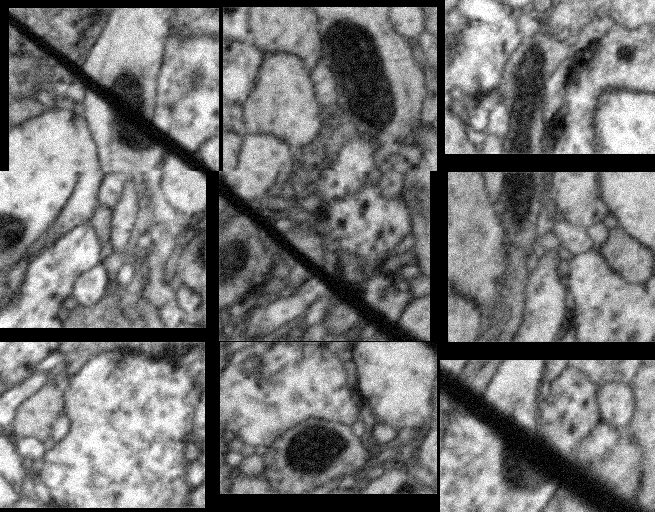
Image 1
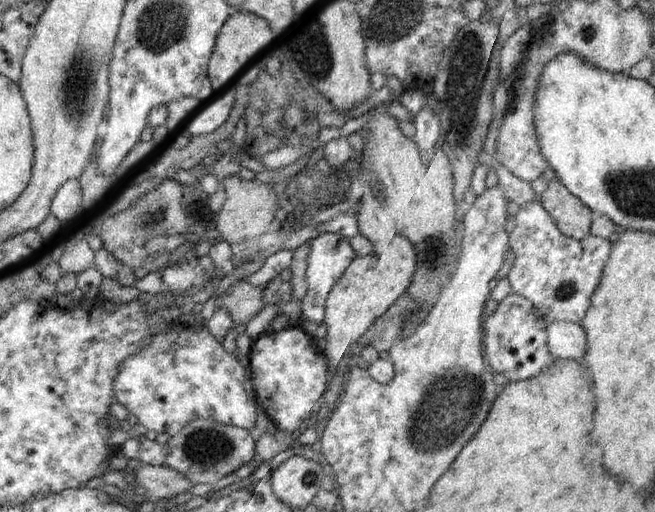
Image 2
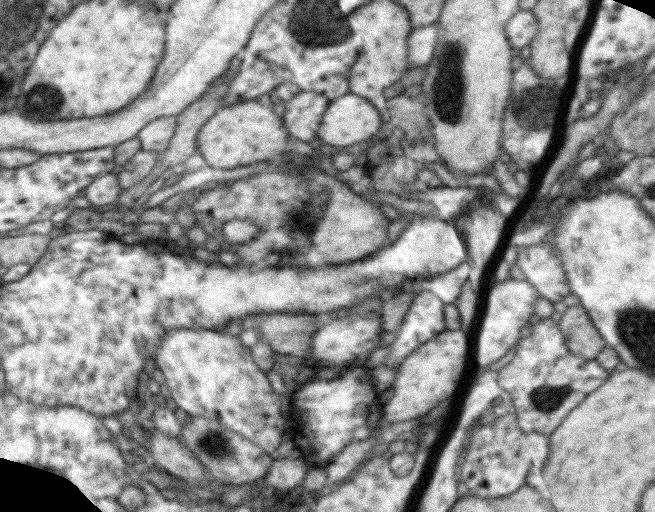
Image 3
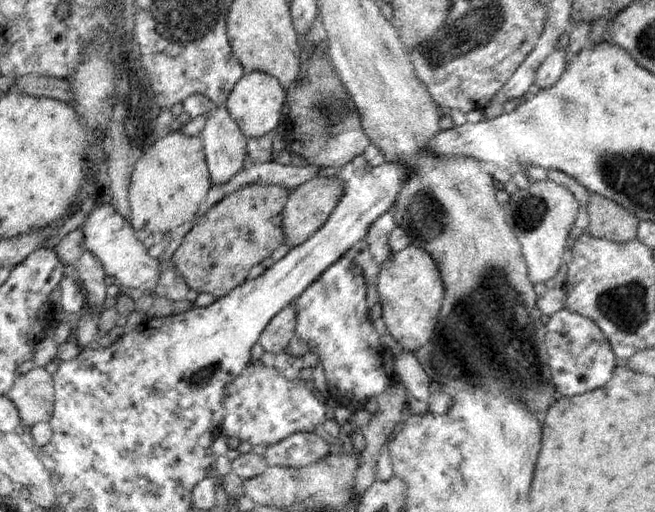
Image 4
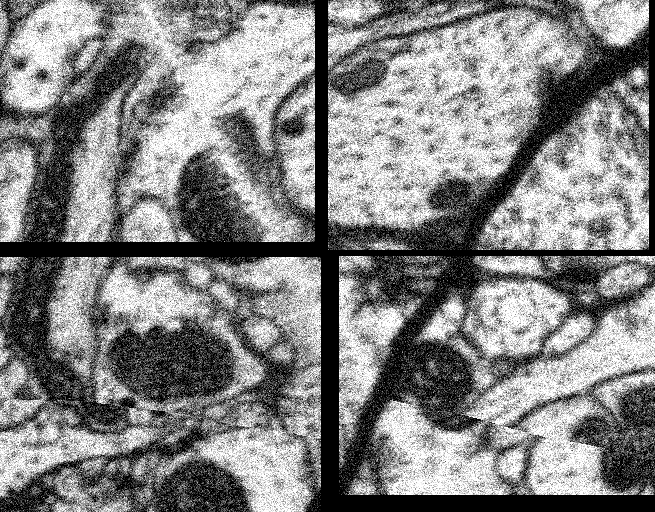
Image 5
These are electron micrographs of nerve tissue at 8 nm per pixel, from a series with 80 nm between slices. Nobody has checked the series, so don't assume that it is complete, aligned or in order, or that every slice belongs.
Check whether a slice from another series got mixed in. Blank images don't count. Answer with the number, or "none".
5

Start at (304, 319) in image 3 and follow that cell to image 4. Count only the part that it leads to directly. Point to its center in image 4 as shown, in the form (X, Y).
(276, 336)

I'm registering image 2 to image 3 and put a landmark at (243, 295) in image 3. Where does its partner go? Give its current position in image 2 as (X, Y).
(184, 294)

